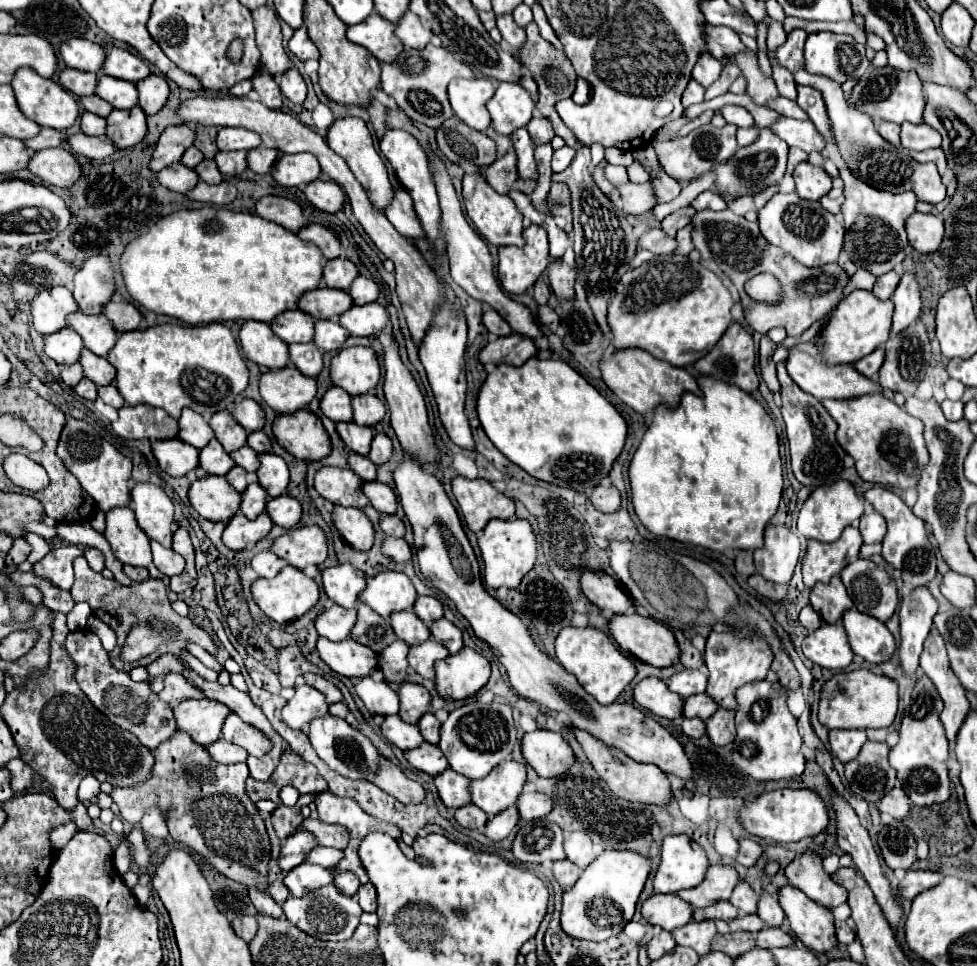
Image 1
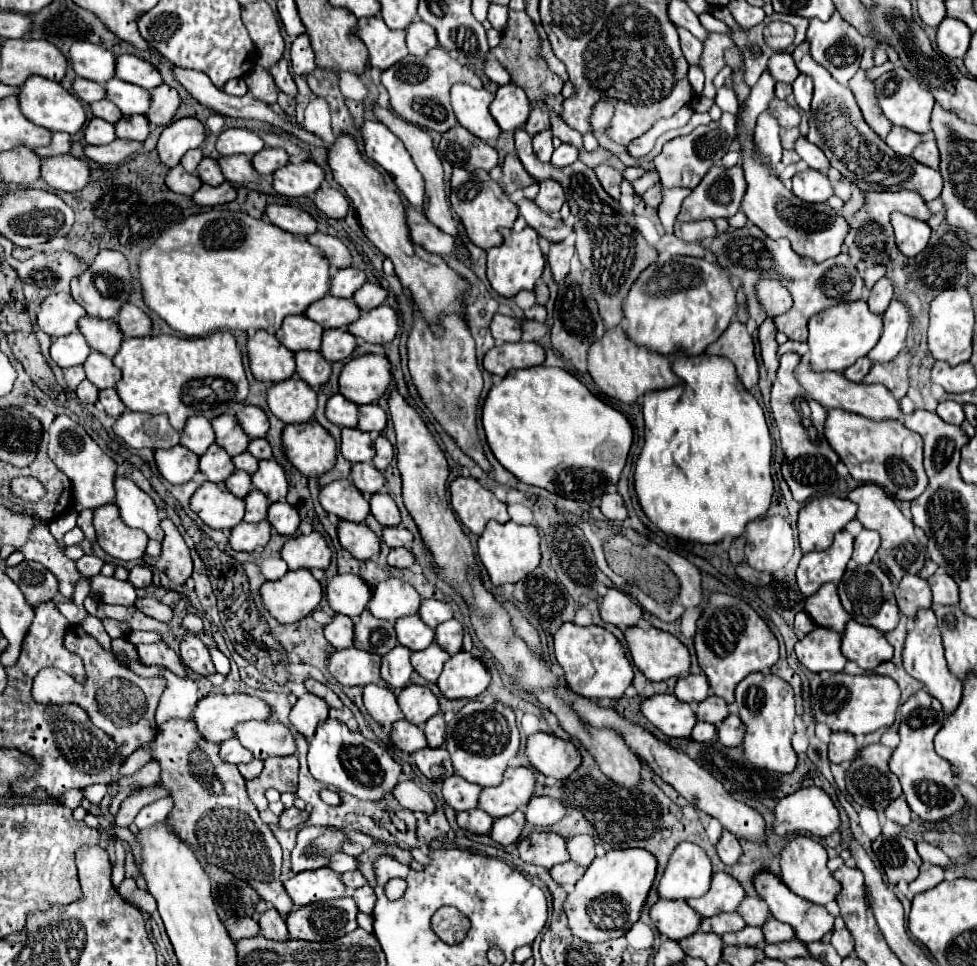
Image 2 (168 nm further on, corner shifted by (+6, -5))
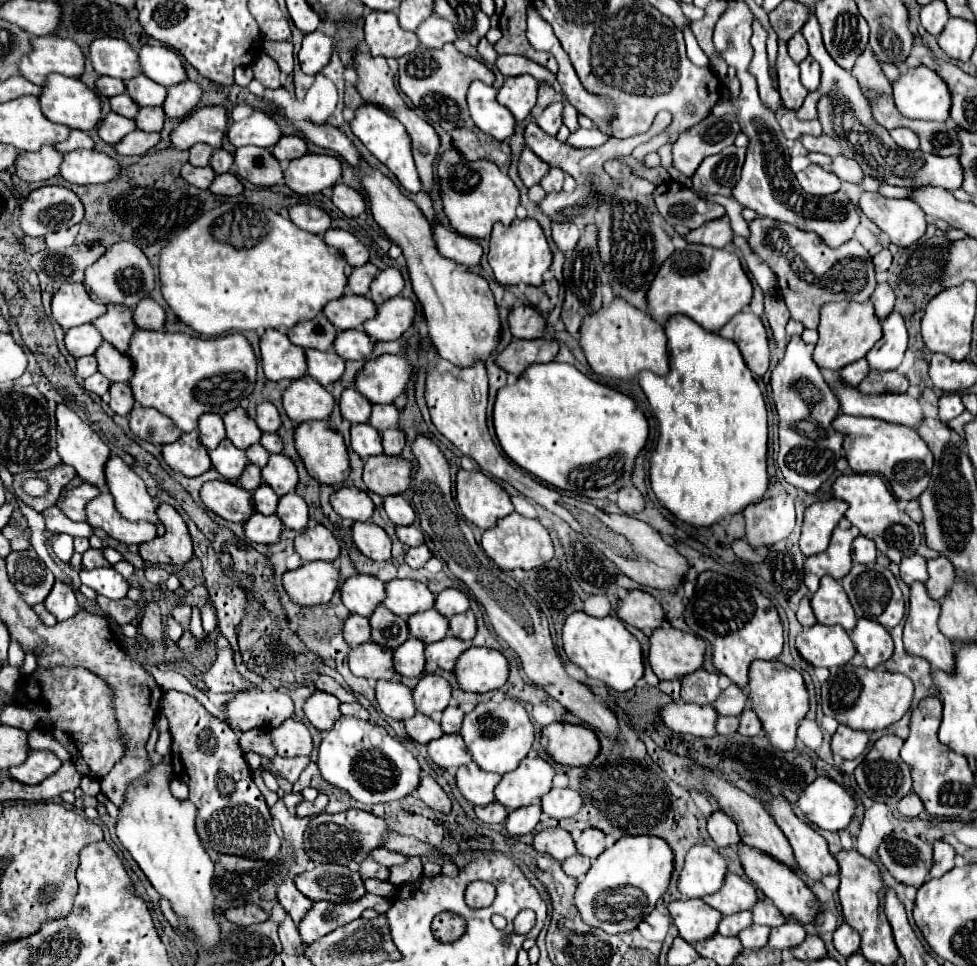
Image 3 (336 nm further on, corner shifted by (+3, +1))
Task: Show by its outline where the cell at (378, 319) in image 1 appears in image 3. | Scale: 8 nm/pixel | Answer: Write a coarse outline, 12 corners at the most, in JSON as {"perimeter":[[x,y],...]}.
{"perimeter":[[393,297],[365,323],[375,341],[399,339],[415,319],[415,303]]}

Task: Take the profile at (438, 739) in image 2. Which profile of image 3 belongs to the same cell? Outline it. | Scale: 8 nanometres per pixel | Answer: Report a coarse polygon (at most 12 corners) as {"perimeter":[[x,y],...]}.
{"perimeter":[[457,707],[443,711],[445,733],[459,733],[465,713]]}

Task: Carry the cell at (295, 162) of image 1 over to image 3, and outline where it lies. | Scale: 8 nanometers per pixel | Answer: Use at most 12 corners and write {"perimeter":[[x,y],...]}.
{"perimeter":[[307,153],[285,169],[299,195],[321,193],[341,177],[331,155]]}

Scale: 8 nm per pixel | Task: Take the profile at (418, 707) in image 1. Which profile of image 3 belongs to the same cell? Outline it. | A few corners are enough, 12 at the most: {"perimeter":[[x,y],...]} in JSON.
{"perimeter":[[423,675],[413,691],[417,711],[443,713],[451,685],[441,675]]}

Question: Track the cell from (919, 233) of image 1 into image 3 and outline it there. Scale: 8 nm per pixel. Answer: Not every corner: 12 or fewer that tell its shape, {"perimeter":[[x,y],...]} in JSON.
{"perimeter":[[865,193],[859,207],[897,247],[925,233],[911,199]]}

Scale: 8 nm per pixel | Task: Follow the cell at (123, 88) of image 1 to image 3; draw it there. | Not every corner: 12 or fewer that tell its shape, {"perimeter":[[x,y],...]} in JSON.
{"perimeter":[[147,75],[127,83],[141,107],[163,105],[167,89]]}

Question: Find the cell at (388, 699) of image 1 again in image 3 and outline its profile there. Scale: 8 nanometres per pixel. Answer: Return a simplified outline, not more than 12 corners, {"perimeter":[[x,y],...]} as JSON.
{"perimeter":[[377,681],[379,709],[395,721],[417,713],[413,691]]}

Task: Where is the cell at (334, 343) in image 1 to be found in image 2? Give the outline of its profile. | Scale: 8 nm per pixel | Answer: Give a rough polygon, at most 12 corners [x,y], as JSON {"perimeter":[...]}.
{"perimeter":[[324,329],[320,353],[344,361],[356,347],[346,329]]}

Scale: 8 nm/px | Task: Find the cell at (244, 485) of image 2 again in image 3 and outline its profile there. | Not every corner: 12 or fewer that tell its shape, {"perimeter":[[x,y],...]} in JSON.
{"perimeter":[[247,465],[239,477],[239,485],[255,491],[263,483],[261,467]]}

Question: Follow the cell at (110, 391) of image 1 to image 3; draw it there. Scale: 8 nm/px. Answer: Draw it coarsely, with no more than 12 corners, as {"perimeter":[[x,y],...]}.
{"perimeter":[[111,383],[109,407],[129,415],[135,397],[129,383]]}

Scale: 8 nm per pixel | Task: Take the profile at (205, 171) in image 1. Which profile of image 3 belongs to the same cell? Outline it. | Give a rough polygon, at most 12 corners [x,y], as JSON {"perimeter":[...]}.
{"perimeter":[[217,149],[209,163],[217,175],[229,173],[233,155]]}

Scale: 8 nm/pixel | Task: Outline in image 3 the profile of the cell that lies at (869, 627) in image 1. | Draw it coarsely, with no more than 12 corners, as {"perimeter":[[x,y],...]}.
{"perimeter":[[859,619],[849,633],[865,667],[875,669],[893,655],[883,625]]}

